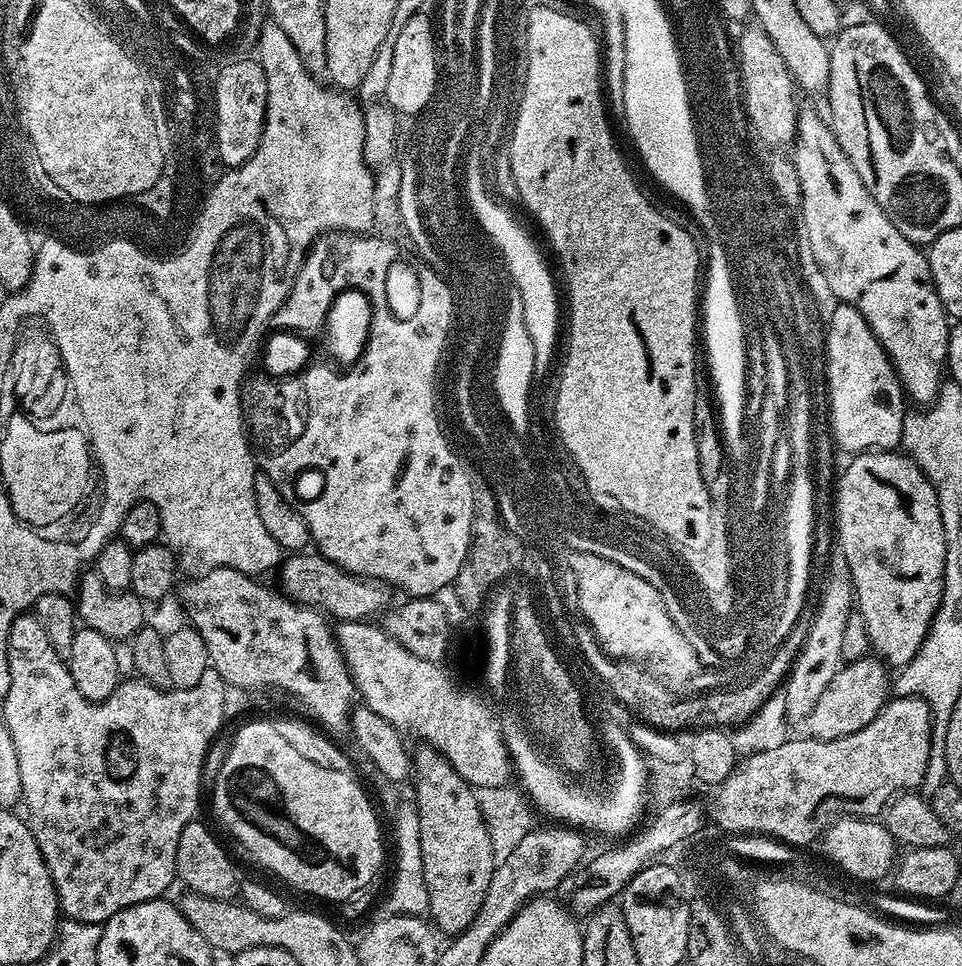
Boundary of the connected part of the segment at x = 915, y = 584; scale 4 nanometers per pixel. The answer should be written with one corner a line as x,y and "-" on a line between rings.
867,451
863,455
857,455
848,469
843,469
835,489
835,529
838,531
838,548
849,562
855,584
855,603
858,612
864,615
864,628
868,631
868,640
876,647
875,655
889,669
903,670
914,662
914,658
922,650
926,638
932,633
932,624
936,621
936,615
940,613
940,604
944,600
944,575
946,574
946,530
942,522
942,510
936,497
936,488
932,481
925,476
916,461
899,451

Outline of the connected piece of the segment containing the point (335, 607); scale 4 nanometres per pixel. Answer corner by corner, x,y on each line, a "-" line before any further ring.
318,552
313,554
300,554
292,557
288,564
283,565
284,578
288,582
287,593
296,597
299,603
309,605
311,607
318,607
325,613
328,613
331,617
340,616
339,619
343,621
363,621
372,618
372,615
378,614
382,617
389,615
394,608
394,595
395,591
392,586
384,581
373,581
358,579
351,573
347,573
339,565
333,563
331,560
326,559

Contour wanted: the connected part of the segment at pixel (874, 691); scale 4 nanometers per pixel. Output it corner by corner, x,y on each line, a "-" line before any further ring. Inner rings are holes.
871,659
860,660
857,664
850,665
845,672
844,669
837,671
828,691
822,694
816,708
812,709
807,717
807,735
811,739
821,742
841,740
870,726
870,722
878,718
878,714
890,700
890,680
888,684
890,672
879,659

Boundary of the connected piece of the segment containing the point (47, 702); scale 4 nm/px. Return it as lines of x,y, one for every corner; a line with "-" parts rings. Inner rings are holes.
35,618
25,619
13,626
12,634
8,637
8,650
10,653
8,669
12,681
8,695
2,700
4,704
2,723
10,730
10,738
14,738
14,750
18,750
18,770
22,772
22,790
24,791
22,804
23,807
28,807
28,812
32,815
30,827
40,847
44,864
52,876
59,911
63,915
65,912
68,915
65,917
69,921
103,926
113,920
123,908
133,908
139,904
149,904
152,900
167,897
172,883
175,885
178,880
176,863
178,862
178,842
182,838
180,824
160,824
160,820
148,820
148,804
132,804
132,800
156,800
156,796
132,796
132,788
124,792
124,788
116,784
120,776
132,776
132,772
128,772
128,764
120,764
120,772
116,772
116,764
112,764
112,772
104,772
104,756
108,756
108,744
112,744
112,736
120,732
120,724
124,724
124,716
112,716
112,712
120,712
120,704
111,704
108,700
102,704
92,704
84,699
84,695
76,688
71,667
48,645
46,634

